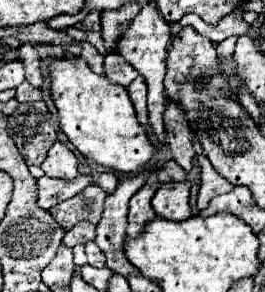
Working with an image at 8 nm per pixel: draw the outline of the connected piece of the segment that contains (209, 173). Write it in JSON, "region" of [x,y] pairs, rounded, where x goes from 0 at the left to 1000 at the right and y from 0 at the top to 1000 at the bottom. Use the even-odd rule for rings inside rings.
{"region":[[[758,527],[743,555],[758,575],[758,644],[751,644],[751,671],[743,671],[743,712],[758,719],[758,712],[781,712],[796,678],[864,658],[879,644],[879,630],[796,568],[796,555],[781,548],[774,527]]]}

